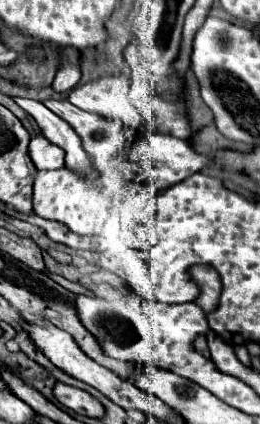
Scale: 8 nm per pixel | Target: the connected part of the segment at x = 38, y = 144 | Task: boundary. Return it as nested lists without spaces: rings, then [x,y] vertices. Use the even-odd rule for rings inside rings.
[[[33,137],[29,157],[37,169],[61,169],[63,161],[51,161],[51,143],[45,137]]]

